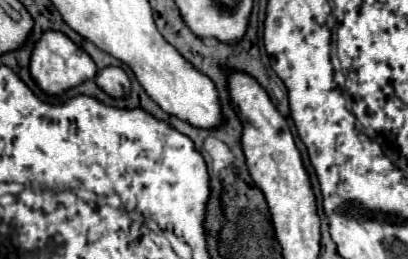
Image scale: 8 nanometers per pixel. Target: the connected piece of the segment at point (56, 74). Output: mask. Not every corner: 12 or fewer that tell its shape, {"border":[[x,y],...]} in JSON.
{"border":[[61,32],[35,44],[31,78],[49,96],[95,78],[97,66]]}

